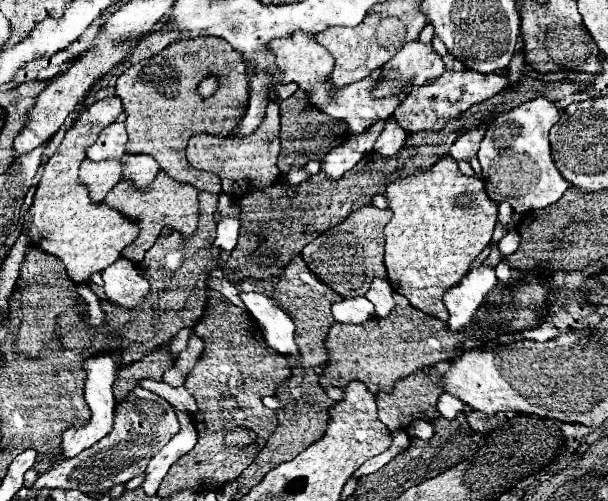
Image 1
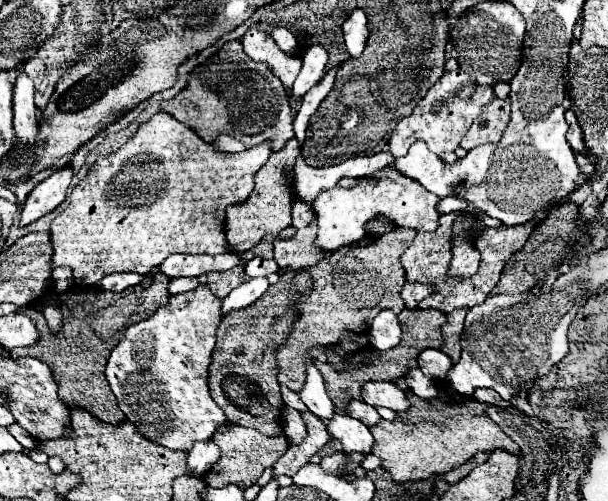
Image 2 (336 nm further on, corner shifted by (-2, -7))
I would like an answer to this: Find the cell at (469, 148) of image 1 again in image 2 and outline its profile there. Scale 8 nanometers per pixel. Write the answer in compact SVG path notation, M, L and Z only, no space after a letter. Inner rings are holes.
M494 99L482 115L472 123L470 131L462 137L460 147L470 151L482 143L498 143L506 123L510 119L510 101L508 99Z

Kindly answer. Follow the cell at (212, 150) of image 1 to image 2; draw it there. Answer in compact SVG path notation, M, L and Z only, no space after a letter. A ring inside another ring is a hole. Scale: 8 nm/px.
M298 139L286 141L286 145L280 151L274 151L270 159L260 167L260 171L254 175L254 189L250 197L238 205L230 205L226 209L226 239L234 247L234 251L246 251L252 249L266 233L280 233L284 227L292 223L290 209L292 209L292 169L294 161L300 155L300 143Z

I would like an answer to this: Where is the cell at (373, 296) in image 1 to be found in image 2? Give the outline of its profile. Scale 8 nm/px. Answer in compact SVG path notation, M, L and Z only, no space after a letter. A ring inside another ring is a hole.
M382 311L380 315L374 317L370 327L370 343L376 349L384 351L394 347L396 343L400 343L400 335L402 335L402 329L400 329L398 317L392 311Z

